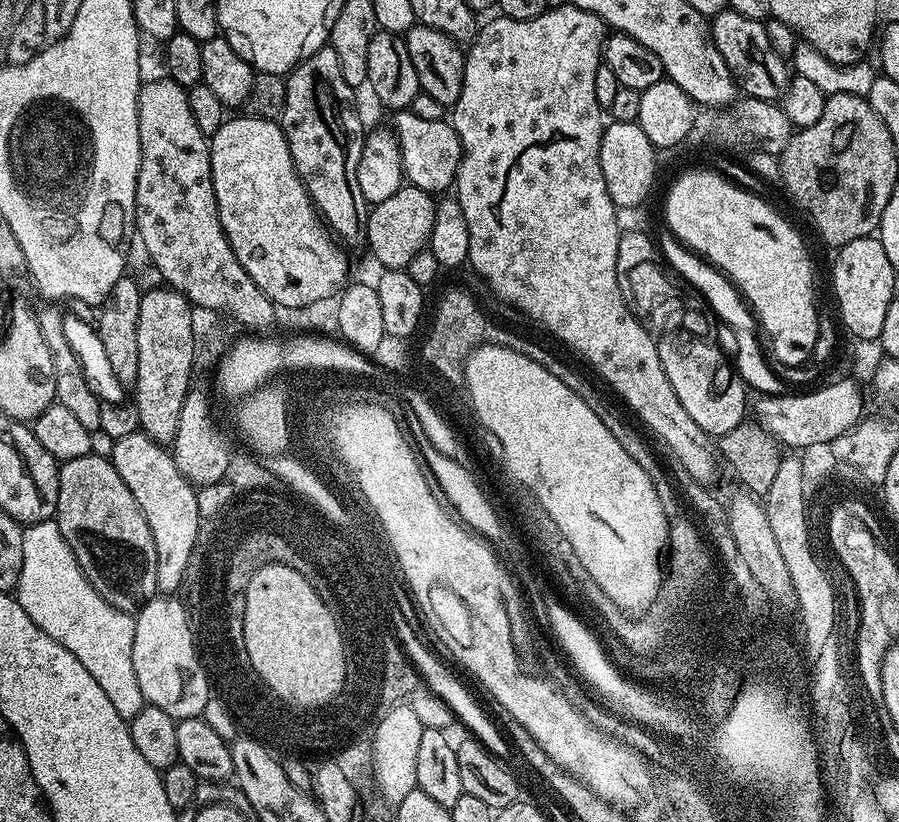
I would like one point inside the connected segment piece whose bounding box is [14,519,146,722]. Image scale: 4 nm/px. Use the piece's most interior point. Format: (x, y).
(52, 589)

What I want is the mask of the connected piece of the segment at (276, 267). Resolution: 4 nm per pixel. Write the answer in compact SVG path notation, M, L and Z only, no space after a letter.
M233 116L236 116L233 120L232 117L225 119L224 125L211 133L210 147L218 214L236 261L246 270L246 274L250 274L258 290L262 290L262 294L269 296L272 303L281 309L300 308L303 304L316 304L327 296L335 297L349 279L348 256L339 248L341 245L337 237L309 198L296 172L283 128L277 121L263 120L261 116Z

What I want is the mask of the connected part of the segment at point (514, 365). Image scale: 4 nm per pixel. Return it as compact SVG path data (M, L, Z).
M490 345L489 348L484 348L484 352L474 354L472 368L468 368L468 380L472 380L474 407L480 408L482 422L488 423L490 430L496 431L497 438L504 440L504 449L508 455L508 464L512 464L512 472L516 472L516 476L520 476L528 481L532 488L536 488L537 494L544 499L546 510L552 512L552 517L560 523L560 528L564 534L568 535L569 541L576 544L578 558L584 560L590 578L602 588L606 597L622 609L631 610L631 608L648 608L650 606L652 608L657 603L660 585L665 581L656 572L656 567L665 559L665 549L669 547L670 517L665 512L662 502L658 498L658 490L654 490L654 482L650 482L646 470L642 470L642 466L638 466L638 462L634 462L634 458L630 458L630 454L626 454L626 450L622 450L618 438L614 438L614 434L610 434L610 430L606 430L606 422L602 422L602 418L598 418L598 414L594 414L594 410L590 410L590 406L581 396L574 394L574 390L570 390L570 386L566 386L566 382L562 382L557 376L550 374L550 370L546 370L546 366L542 366L522 354L512 356L512 352L500 352L500 348Z

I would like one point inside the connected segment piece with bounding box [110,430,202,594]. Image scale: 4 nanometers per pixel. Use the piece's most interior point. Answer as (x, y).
(168, 502)

